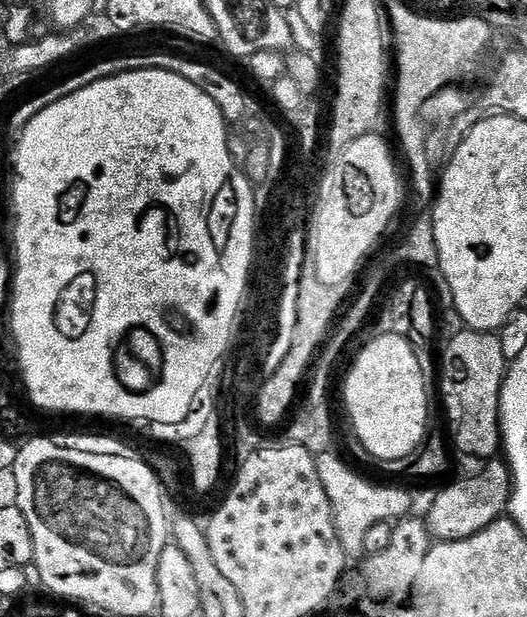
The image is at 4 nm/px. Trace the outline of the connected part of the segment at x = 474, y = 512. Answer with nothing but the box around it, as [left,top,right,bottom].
[425,459,511,542]

